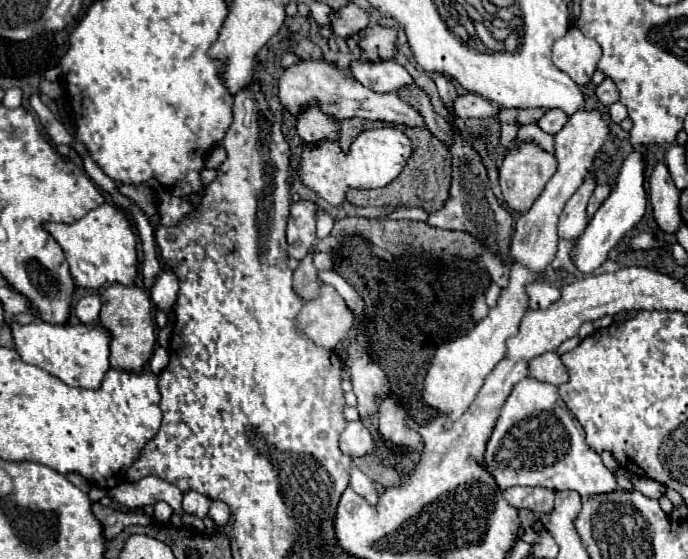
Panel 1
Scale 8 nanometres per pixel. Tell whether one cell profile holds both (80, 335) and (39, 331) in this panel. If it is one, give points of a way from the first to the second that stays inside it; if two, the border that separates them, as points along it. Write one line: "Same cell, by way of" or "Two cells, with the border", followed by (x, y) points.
Same cell, by way of (60, 334)

